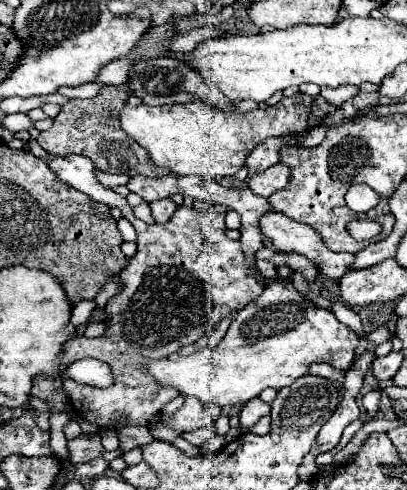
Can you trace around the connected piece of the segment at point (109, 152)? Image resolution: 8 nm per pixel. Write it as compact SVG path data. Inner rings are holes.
M103 87L97 97L93 99L69 99L63 107L61 113L55 117L51 129L41 131L37 137L37 143L53 153L53 155L71 155L79 153L87 159L93 161L95 169L107 171L107 173L123 173L129 177L143 175L143 177L165 177L171 175L171 171L157 167L147 149L133 143L131 137L121 129L119 115L121 109L127 105L129 99L129 87Z

